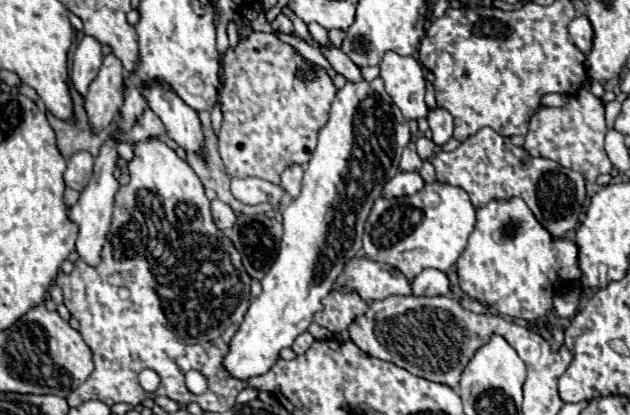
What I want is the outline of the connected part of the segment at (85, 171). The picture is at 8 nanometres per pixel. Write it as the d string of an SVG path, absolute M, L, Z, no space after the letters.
M79 151L75 153L69 163L67 163L67 171L65 171L65 185L75 189L75 191L83 191L83 185L87 185L87 181L91 179L91 169L93 169L93 155L87 151Z

